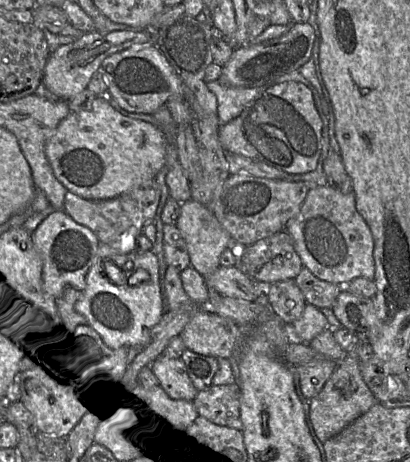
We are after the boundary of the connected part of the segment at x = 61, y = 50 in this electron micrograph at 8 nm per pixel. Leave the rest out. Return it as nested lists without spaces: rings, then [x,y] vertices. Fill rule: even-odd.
[[[126,30],[100,33],[91,31],[84,33],[71,44],[58,47],[52,52],[45,64],[42,82],[58,99],[68,101],[84,91],[92,76],[100,71],[102,62],[112,54],[121,52],[132,46],[154,45],[154,31]]]

